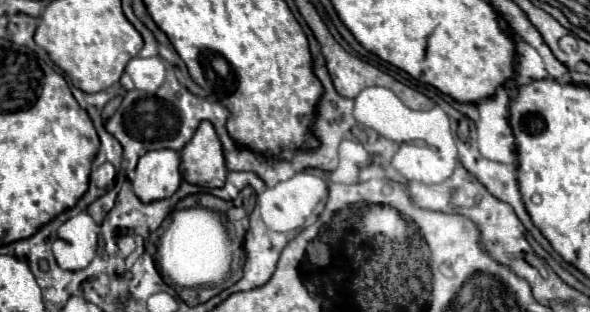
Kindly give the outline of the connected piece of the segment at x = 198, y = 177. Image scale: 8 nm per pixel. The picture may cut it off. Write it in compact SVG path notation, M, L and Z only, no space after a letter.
M202 122L198 126L198 130L194 132L194 138L182 148L180 156L182 156L180 172L186 182L202 186L202 188L222 188L224 186L228 170L226 170L226 162L224 162L224 154L222 154L222 144L210 122Z

